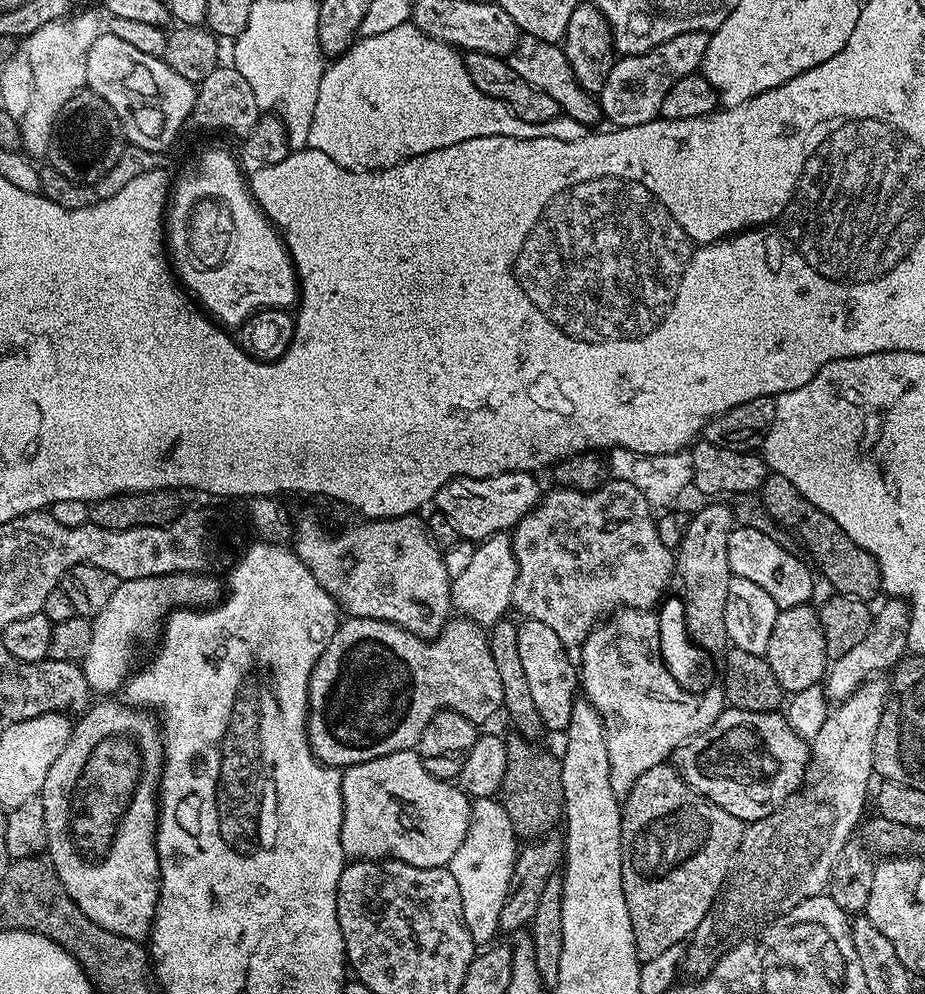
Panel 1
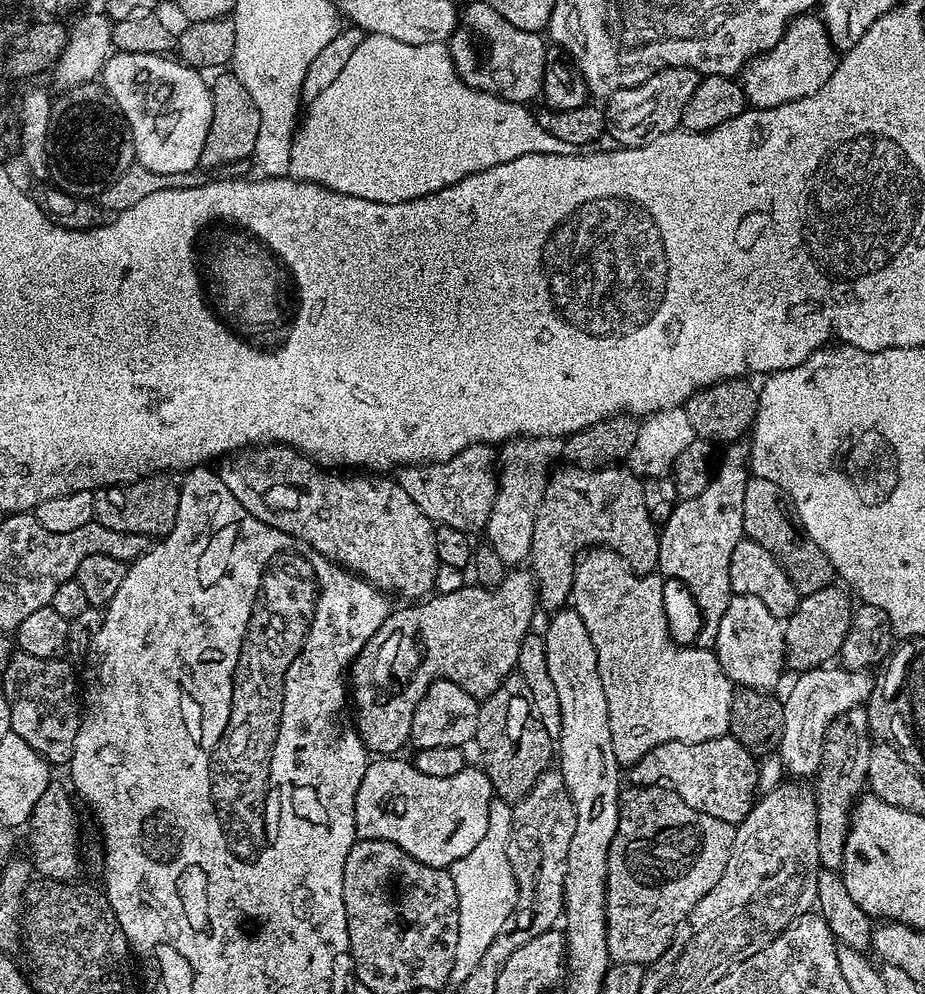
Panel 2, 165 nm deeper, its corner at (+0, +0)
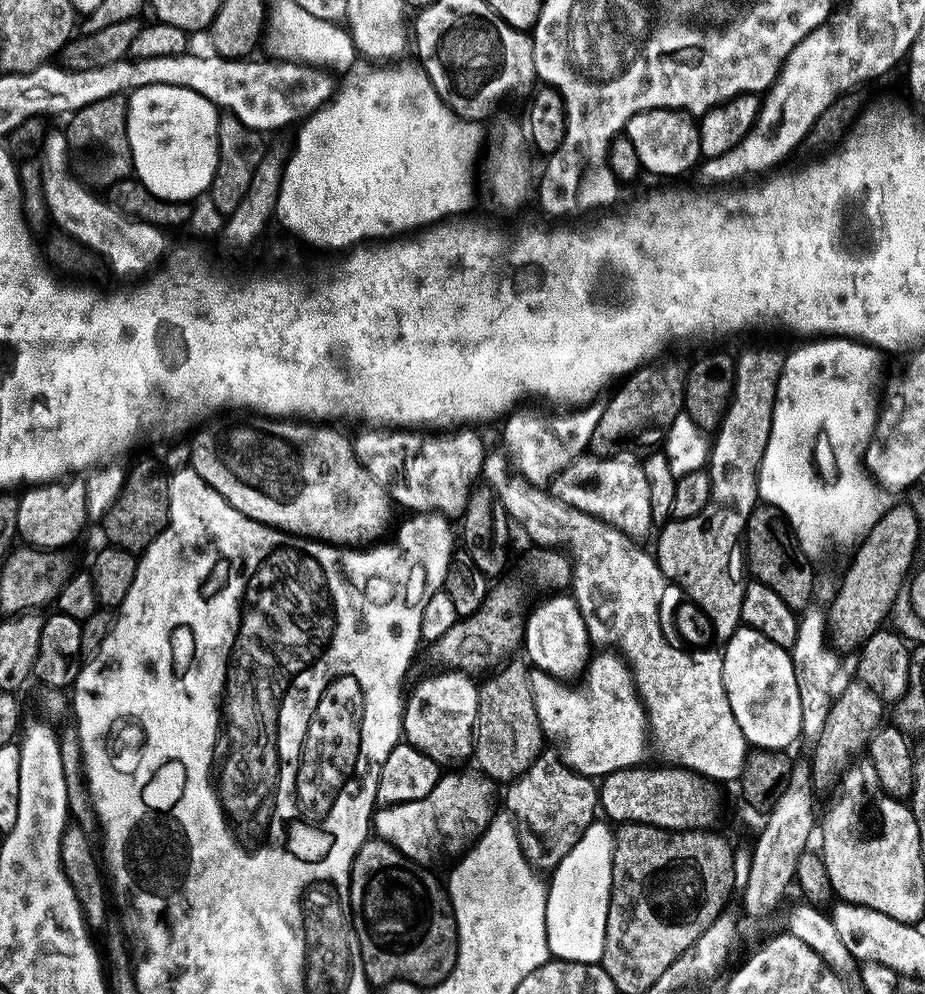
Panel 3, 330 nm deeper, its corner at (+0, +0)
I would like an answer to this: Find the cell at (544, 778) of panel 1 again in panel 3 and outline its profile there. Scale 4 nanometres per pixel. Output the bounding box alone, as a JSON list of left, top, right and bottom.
[474,658,545,782]

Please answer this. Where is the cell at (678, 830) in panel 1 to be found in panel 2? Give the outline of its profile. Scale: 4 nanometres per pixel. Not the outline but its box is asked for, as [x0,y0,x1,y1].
[608,786,736,966]

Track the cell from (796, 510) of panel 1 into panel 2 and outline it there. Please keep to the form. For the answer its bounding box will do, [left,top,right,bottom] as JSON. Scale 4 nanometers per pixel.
[742,475,833,596]

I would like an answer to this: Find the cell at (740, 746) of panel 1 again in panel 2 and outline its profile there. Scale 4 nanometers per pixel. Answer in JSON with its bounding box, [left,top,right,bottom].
[627,735,760,826]

